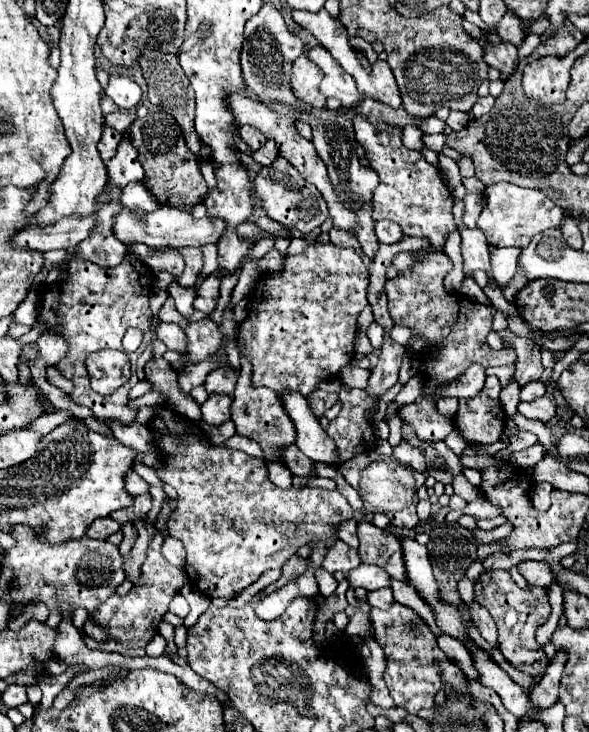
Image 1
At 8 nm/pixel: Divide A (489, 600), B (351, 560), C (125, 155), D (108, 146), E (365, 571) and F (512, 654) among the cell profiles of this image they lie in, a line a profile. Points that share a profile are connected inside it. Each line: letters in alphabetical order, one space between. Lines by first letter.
A F
B
C
D
E

